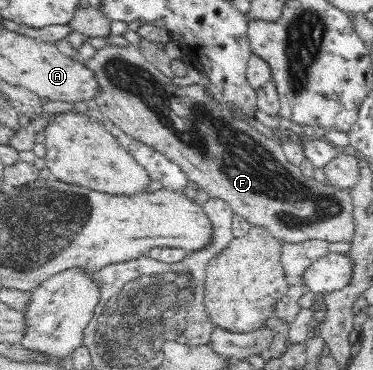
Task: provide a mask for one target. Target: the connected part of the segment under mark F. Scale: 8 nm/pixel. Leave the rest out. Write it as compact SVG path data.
M108 45L97 50L86 65L95 71L99 81L101 94L95 101L105 119L111 120L125 133L177 163L188 178L211 198L227 201L236 214L243 216L253 226L266 228L281 242L300 243L311 239L328 243L353 242L354 206L349 191L304 176L298 166L287 160L280 139L268 139L246 122L233 119L231 111L210 98L201 82L184 88L173 85L168 76L148 62L133 46Z

